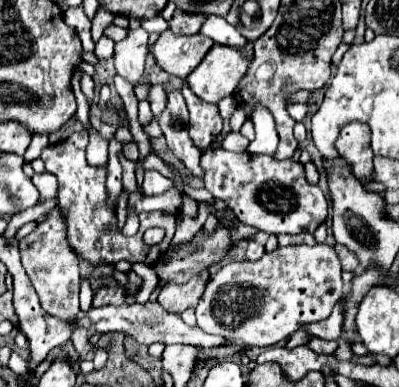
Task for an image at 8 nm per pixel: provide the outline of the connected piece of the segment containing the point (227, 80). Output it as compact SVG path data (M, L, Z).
M213 46L203 62L189 74L187 84L203 102L217 104L221 98L235 92L239 80L245 76L249 60L241 58L239 50L227 46Z

